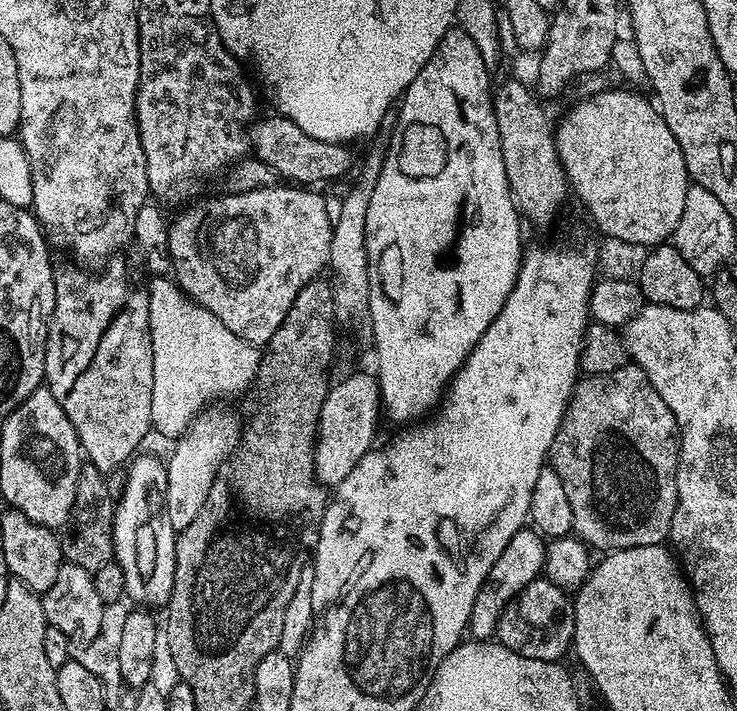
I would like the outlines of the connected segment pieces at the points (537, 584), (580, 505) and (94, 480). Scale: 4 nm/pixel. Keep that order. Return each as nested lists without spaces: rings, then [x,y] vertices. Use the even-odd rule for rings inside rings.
[[[539,578],[522,589],[520,593],[502,610],[497,624],[495,639],[505,644],[514,654],[522,654],[527,660],[563,661],[563,656],[569,655],[574,634],[574,600],[565,589],[552,584],[547,578]]]
[[[629,362],[610,374],[585,375],[583,378],[577,379],[576,388],[566,406],[562,422],[554,434],[550,453],[550,467],[558,474],[558,478],[562,478],[562,486],[566,489],[566,498],[569,500],[570,510],[574,514],[572,532],[577,540],[583,540],[589,549],[597,550],[596,548],[601,548],[601,553],[604,554],[614,552],[618,548],[664,544],[671,537],[674,510],[678,502],[676,471],[679,461],[680,427],[674,418],[674,414],[670,414],[670,406],[666,406],[666,402],[662,402],[662,394],[658,394],[658,390],[654,390],[654,386],[650,386],[650,378],[646,378],[646,370],[642,370],[636,364]]]
[[[85,463],[78,474],[78,490],[74,494],[74,506],[70,517],[72,540],[65,539],[62,547],[64,559],[82,570],[94,573],[114,560],[114,518],[116,506],[109,490],[106,490],[105,473],[92,464]]]

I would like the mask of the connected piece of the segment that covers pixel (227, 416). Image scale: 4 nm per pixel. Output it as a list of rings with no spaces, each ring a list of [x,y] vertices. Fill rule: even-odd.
[[[209,406],[197,414],[188,431],[175,441],[172,457],[166,460],[166,518],[170,518],[170,526],[178,534],[198,518],[221,464],[242,439],[242,420],[230,409],[216,407]]]

